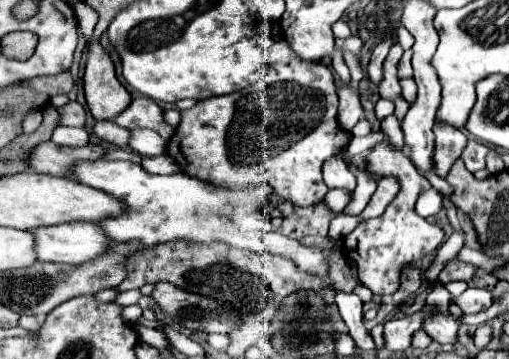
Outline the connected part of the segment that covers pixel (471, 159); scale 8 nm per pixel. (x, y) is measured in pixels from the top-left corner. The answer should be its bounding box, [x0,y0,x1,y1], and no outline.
[462,139,490,173]

